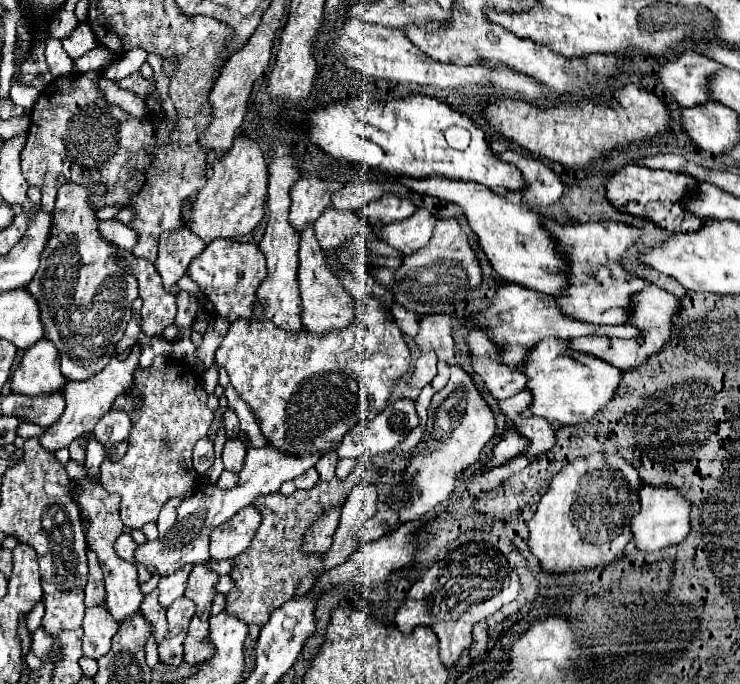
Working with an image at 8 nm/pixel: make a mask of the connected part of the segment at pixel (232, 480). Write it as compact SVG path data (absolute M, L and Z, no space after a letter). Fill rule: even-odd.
M222 472L220 474L220 478L218 478L218 482L216 482L216 486L218 488L222 488L222 490L230 490L230 488L234 488L238 484L238 474L232 474L232 472Z

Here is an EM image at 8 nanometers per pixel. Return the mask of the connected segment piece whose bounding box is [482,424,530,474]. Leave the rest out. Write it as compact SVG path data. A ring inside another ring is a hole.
M508 424L502 440L492 450L492 458L488 460L488 464L484 464L482 474L488 472L488 470L492 470L494 466L500 466L500 464L504 464L504 462L520 456L528 448L530 448L530 440L526 436L522 436L512 424Z

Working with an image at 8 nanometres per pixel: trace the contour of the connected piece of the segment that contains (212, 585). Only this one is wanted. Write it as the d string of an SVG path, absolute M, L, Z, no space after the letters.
M208 562L194 564L194 570L192 570L190 578L188 578L186 596L196 602L196 614L202 620L210 618L210 608L212 608L212 600L216 596L218 578L220 578L220 574L214 572L208 566Z

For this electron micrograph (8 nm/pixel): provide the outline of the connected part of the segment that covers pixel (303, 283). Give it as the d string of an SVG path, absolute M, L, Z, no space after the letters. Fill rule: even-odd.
M308 224L304 232L300 232L300 264L298 264L298 286L300 286L300 298L302 298L302 312L300 320L302 326L310 332L322 334L330 328L346 328L348 322L352 322L352 298L344 292L340 282L332 276L328 270L324 252L314 236L314 224Z

